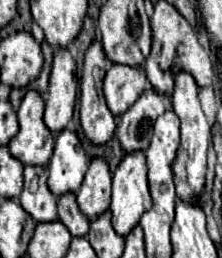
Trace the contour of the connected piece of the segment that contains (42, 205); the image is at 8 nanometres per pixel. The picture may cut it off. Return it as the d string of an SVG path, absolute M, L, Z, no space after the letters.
M45 167L25 169L25 185L19 195L19 205L33 217L35 223L57 221L57 197L47 187Z

